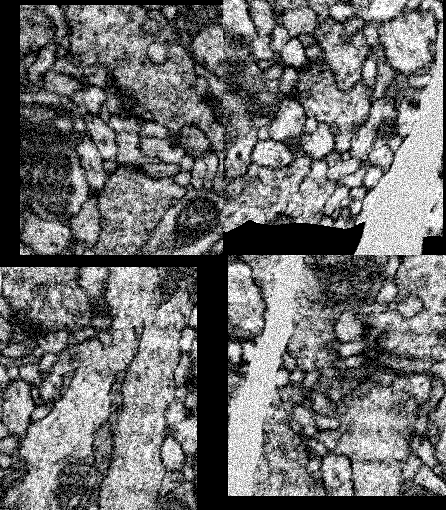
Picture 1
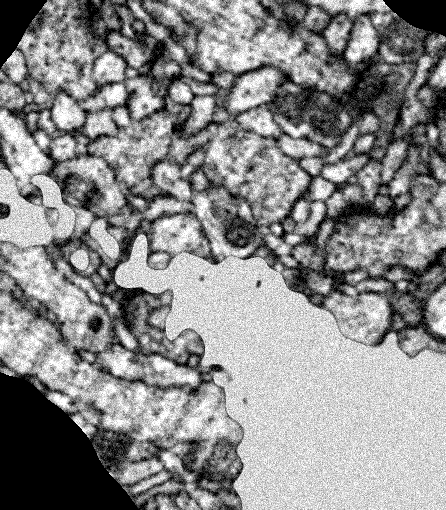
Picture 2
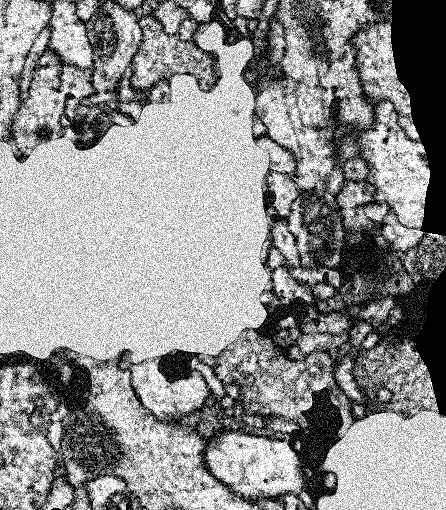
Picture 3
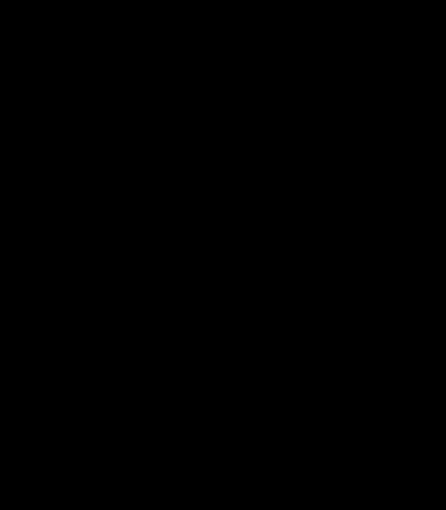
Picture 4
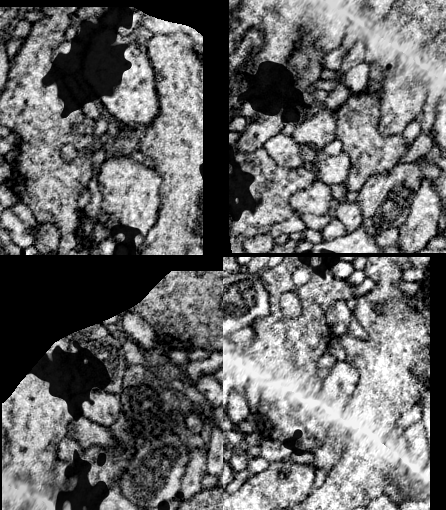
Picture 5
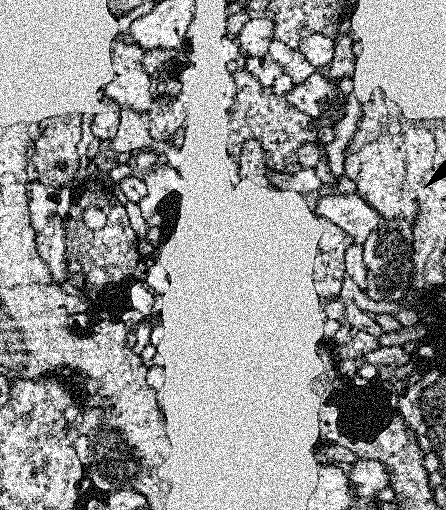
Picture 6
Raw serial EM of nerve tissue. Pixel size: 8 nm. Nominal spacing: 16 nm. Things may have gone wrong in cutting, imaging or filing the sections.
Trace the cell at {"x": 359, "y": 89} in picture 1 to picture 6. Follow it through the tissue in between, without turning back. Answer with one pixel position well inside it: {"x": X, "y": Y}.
{"x": 257, "y": 113}

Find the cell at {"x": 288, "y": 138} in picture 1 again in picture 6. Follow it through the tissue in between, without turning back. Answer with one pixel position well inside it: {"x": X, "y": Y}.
{"x": 317, "y": 91}

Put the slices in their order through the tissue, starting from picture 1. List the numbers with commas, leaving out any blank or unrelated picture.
1, 5, 3, 2, 6

